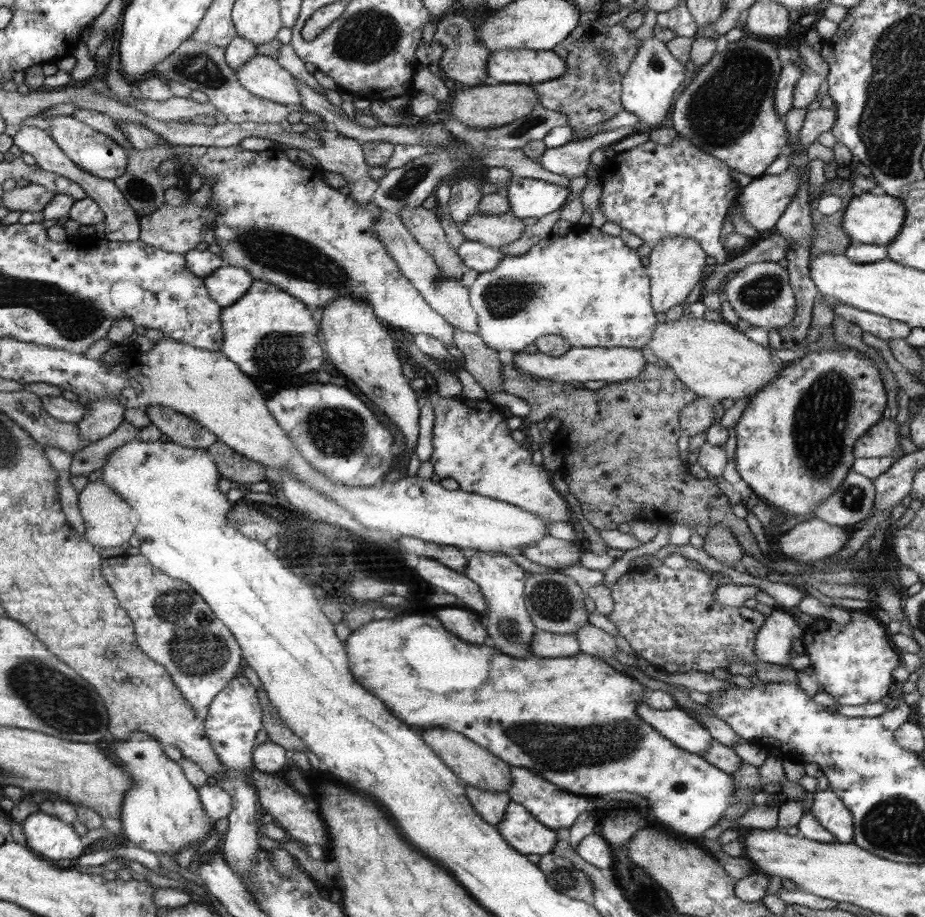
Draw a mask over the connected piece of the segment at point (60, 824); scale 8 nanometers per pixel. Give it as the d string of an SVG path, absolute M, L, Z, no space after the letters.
M39 810L36 814L30 814L22 822L22 828L28 848L35 849L44 859L56 862L68 858L74 862L86 850L73 825L50 813Z

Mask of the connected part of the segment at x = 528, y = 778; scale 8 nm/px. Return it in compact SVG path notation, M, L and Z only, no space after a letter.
M511 766L511 775L512 785L508 788L511 800L523 804L528 812L533 813L548 828L555 830L569 829L577 821L578 816L580 816L578 801L581 796L560 789L535 769Z

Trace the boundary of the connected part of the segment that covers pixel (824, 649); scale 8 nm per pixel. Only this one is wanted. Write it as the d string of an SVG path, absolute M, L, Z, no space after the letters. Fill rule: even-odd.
M851 611L848 624L836 624L833 618L814 618L814 621L807 624L801 641L805 654L810 658L811 667L819 676L818 682L824 686L824 690L834 697L836 704L841 706L860 706L860 704L872 704L881 702L884 696L888 696L890 686L895 679L892 672L902 665L900 654L894 650L894 646L888 640L888 632L878 618L866 614L864 611Z

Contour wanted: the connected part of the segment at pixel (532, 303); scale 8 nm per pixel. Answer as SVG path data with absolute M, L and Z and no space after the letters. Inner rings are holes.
M578 224L566 235L551 233L522 255L504 254L496 268L479 273L468 288L478 317L478 334L498 352L520 352L540 336L560 336L576 348L642 349L651 342L658 322L655 307L650 306L650 283L637 249L626 245L623 237L610 236L591 224Z

